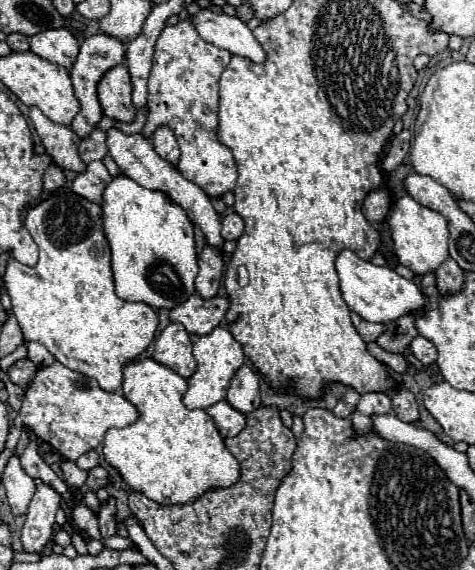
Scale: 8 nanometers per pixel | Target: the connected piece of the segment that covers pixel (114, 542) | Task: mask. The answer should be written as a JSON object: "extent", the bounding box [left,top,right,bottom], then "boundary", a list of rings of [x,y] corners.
{"extent":[104,536,134,550],"boundary":[[[114,536],[114,538],[106,538],[104,546],[114,548],[114,550],[126,550],[126,548],[134,548],[130,538],[122,538],[122,536]]]}

